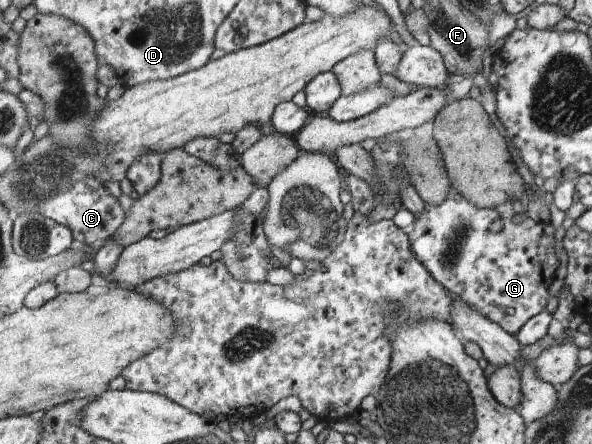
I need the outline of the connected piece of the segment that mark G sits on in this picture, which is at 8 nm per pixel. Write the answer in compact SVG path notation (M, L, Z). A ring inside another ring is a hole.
M451 190L441 204L425 204L408 235L416 257L432 272L439 284L451 295L464 300L513 335L517 336L521 328L541 314L549 304L549 286L553 284L560 264L555 255L555 230L549 222L531 218L520 200L505 202L497 208L479 209L468 202L467 198ZM496 220L501 220L503 228L493 233L489 226Z

